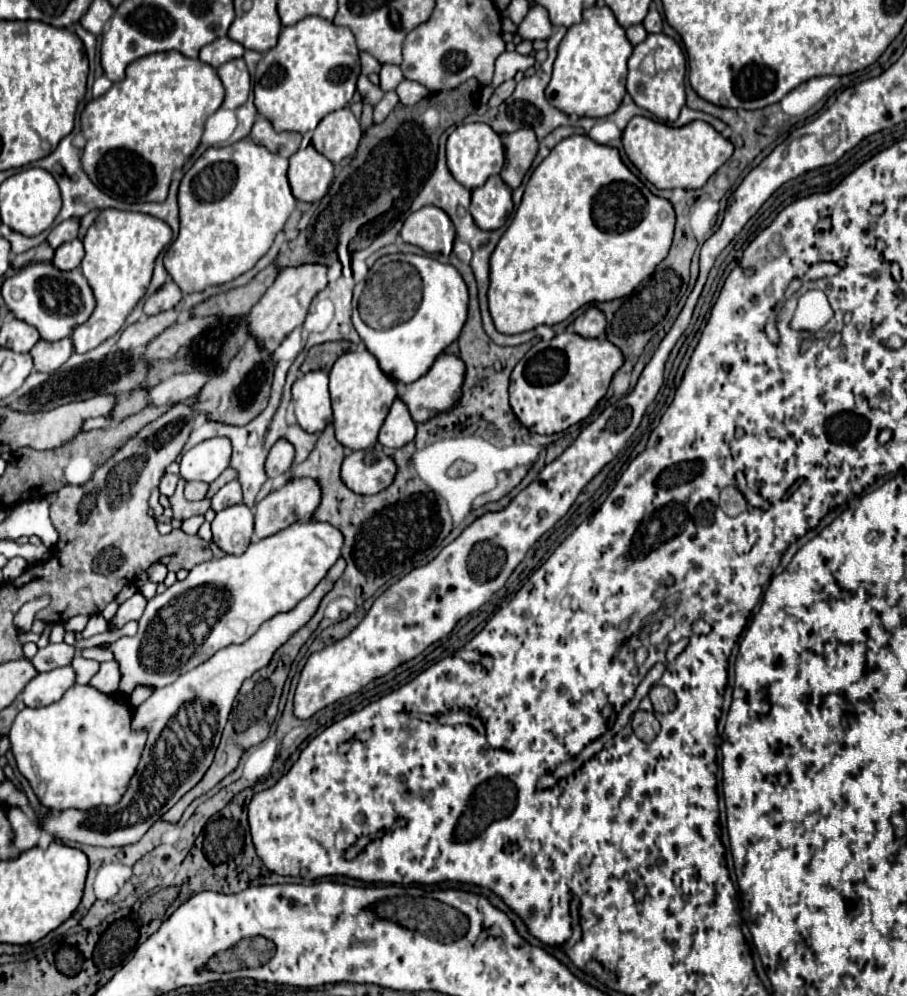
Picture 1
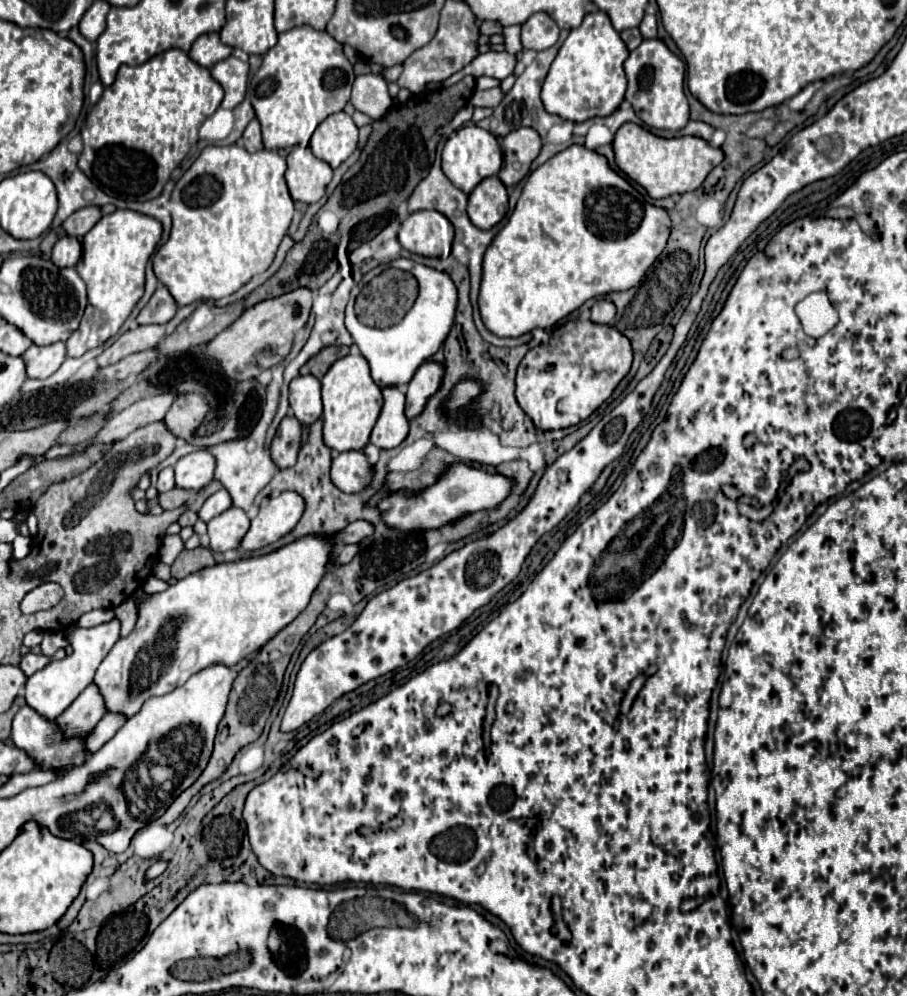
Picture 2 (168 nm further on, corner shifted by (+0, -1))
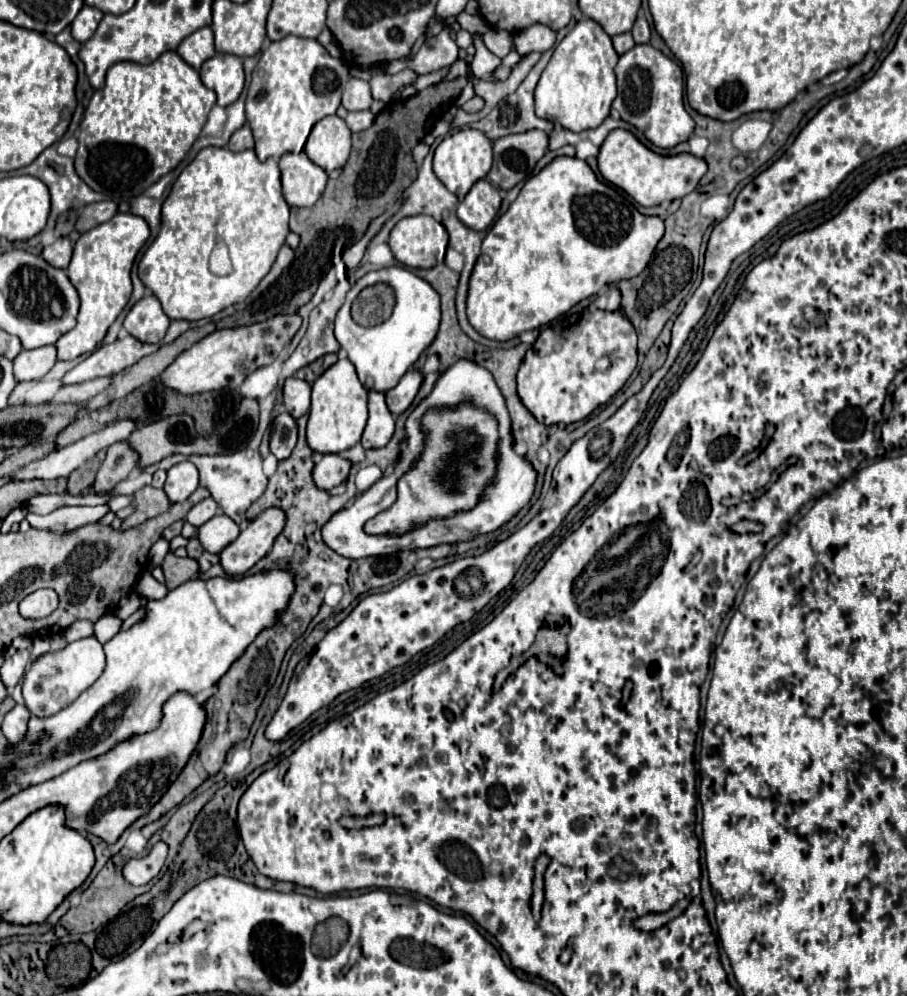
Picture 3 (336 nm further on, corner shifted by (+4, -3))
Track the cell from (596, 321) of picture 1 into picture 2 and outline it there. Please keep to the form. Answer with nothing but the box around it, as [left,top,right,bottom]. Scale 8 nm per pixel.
[591,300,615,324]

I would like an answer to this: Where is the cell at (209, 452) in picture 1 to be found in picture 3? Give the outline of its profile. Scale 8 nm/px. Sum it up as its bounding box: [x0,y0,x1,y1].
[165,462,199,502]

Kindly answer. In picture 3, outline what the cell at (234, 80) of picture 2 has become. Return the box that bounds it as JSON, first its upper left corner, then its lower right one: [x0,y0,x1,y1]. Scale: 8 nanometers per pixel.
[201,54,245,106]

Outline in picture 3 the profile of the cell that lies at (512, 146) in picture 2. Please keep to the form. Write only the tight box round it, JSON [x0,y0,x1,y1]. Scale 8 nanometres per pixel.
[485,130,549,190]

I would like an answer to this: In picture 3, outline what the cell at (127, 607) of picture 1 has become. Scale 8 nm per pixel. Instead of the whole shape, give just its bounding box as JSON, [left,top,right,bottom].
[23,638,105,718]

